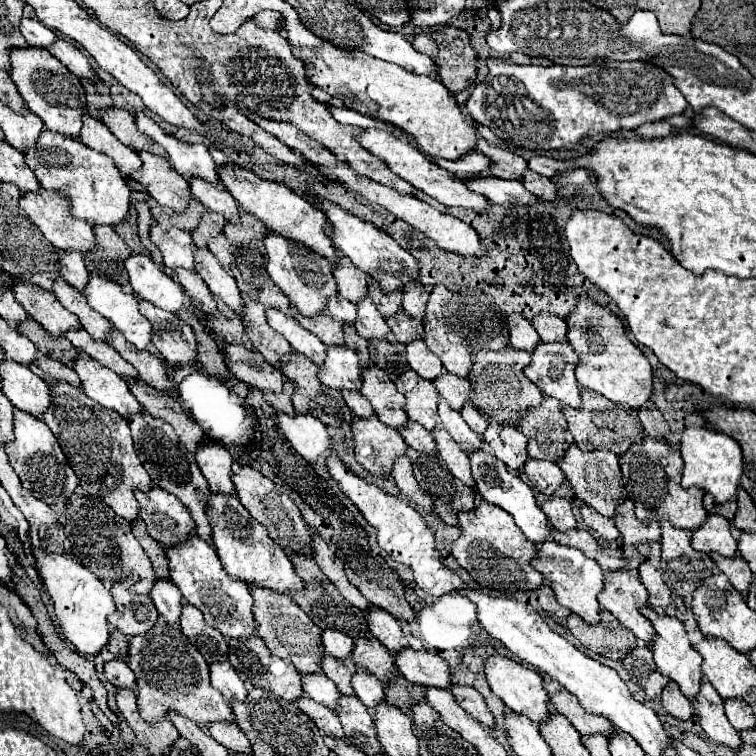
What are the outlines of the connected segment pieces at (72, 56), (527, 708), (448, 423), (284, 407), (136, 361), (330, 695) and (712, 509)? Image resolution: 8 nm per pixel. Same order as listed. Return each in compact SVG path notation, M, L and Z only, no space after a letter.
M58 37L50 47L46 47L46 51L50 51L58 61L62 61L64 67L68 67L76 77L96 79L96 73L90 67L88 59L78 51L78 47L74 43Z
M490 655L484 659L484 675L486 675L490 689L506 703L506 707L510 707L516 713L526 715L528 719L532 719L538 725L548 721L548 705L546 705L548 693L542 687L542 677L534 669L528 669L502 655Z
M446 399L438 401L438 415L442 419L442 425L446 427L446 431L452 435L452 439L460 445L460 449L464 449L466 453L482 449L482 441L480 437L466 425L466 421L462 419L460 411L454 411Z
M286 379L286 383L282 385L284 389L280 393L272 393L272 391L266 391L264 393L264 401L268 405L272 405L276 411L284 411L288 415L294 415L294 407L292 407L292 393L294 393L294 383Z
M116 329L110 331L108 343L138 371L138 379L142 379L158 391L168 391L172 387L172 379L166 375L166 365L156 355L138 351L132 343L126 343L122 333L118 333Z
M322 673L302 675L302 689L304 689L304 693L306 693L310 699L314 699L316 703L336 709L340 691L336 689L336 685L334 685L326 675L322 675Z
M706 493L704 495L704 509L708 513L718 513L718 515L726 517L728 521L732 521L734 519L734 513L736 513L736 501L730 501L730 503L714 503L712 495Z

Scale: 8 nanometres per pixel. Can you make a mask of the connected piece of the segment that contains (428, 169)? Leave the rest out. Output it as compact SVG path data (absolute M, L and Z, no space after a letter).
M368 127L368 129L364 129L360 133L358 143L366 151L370 151L378 159L382 159L400 179L408 181L410 185L414 185L422 193L438 199L442 205L448 205L448 207L464 207L464 209L474 209L474 211L488 211L488 201L482 195L472 193L470 189L466 189L466 183L462 183L462 179L458 179L450 171L438 167L434 161L426 159L426 155L422 155L416 147L412 147L408 141L402 141L400 137L394 137L390 131Z

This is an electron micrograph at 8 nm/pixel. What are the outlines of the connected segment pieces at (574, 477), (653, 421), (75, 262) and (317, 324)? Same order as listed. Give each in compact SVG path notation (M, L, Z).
M570 445L562 461L558 461L560 469L564 471L566 479L572 485L574 495L584 501L586 505L598 509L598 513L612 517L618 503L624 499L624 487L622 487L622 473L618 465L618 457L610 451L580 451L576 445Z
M642 405L638 409L638 417L640 417L640 423L644 427L644 431L650 435L650 437L656 437L656 439L664 439L670 429L668 429L668 423L664 421L662 413L654 407L654 405Z
M62 251L60 253L60 275L78 291L86 287L88 281L88 269L84 265L80 251Z
M292 305L290 315L292 315L296 321L300 321L300 325L302 325L304 329L312 331L314 335L318 335L324 345L344 345L342 323L334 321L328 313L316 315L314 319L306 319L304 315L298 315L298 311L294 311L294 305Z

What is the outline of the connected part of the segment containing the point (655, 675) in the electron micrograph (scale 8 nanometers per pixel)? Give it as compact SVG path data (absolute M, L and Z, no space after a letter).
M636 645L622 659L622 665L628 671L630 679L634 683L638 683L650 699L658 697L662 693L662 689L666 687L666 683L668 683L668 679L654 667L652 651L648 649L648 645Z

